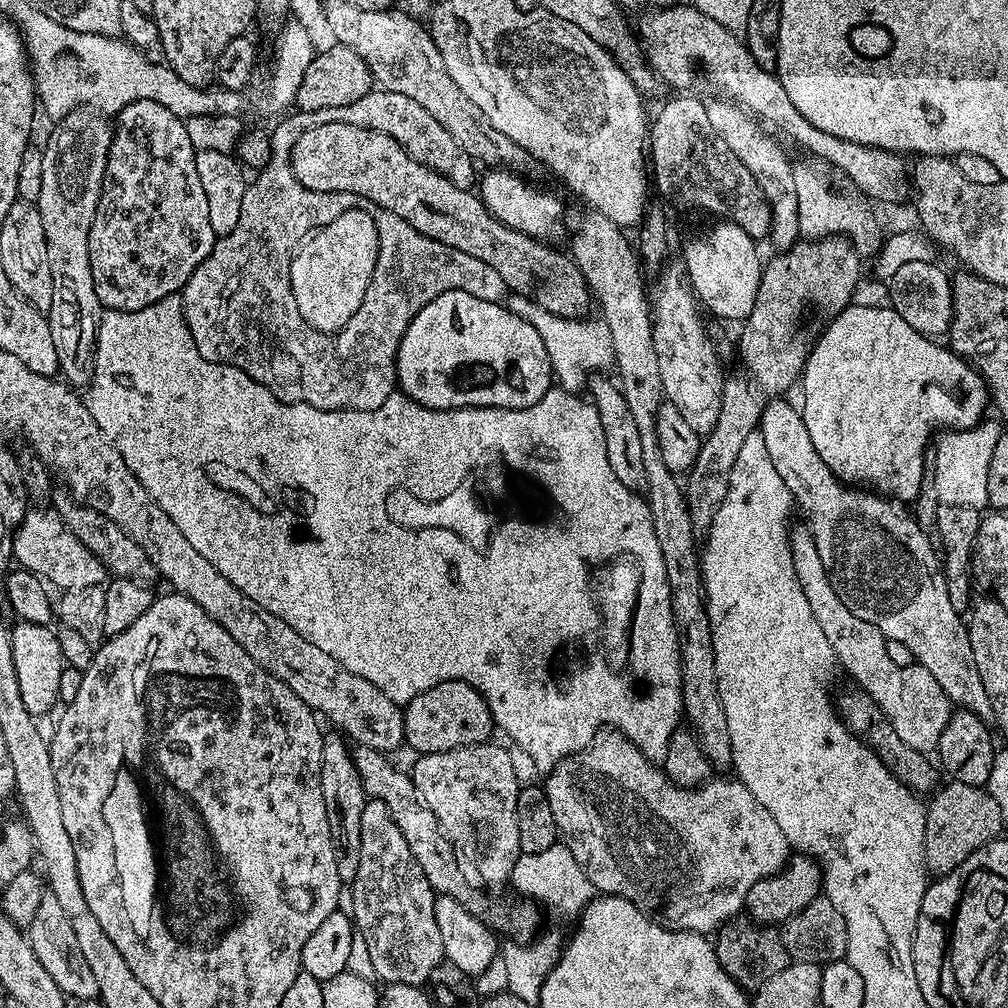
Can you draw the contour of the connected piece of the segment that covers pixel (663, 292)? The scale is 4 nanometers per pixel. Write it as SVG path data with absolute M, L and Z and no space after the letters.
M668 266L659 273L661 276L656 284L656 297L654 294L650 300L654 354L658 354L658 374L662 374L665 397L671 404L678 406L678 414L682 414L688 425L703 438L710 434L710 430L714 430L714 422L718 422L726 372L720 369L716 348L700 321L701 309L691 287L686 283L685 273L679 267L676 268Z

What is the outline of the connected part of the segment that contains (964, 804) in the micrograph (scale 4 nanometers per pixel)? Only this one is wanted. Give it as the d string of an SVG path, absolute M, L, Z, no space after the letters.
M952 780L942 788L926 804L924 867L936 878L950 874L962 862L966 862L974 850L997 839L1003 833L1000 831L1005 831L1006 828L1002 822L1002 810L998 810L998 802L994 802L987 787L966 786Z

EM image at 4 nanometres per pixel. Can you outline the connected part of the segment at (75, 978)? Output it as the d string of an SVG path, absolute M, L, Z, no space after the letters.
M50 894L44 895L34 922L27 925L26 935L32 943L34 954L38 954L38 962L46 966L46 974L54 978L54 982L63 990L65 997L76 1002L99 997L98 982L94 982L94 973L90 971L90 965L86 962L81 947L78 946L78 937L74 935L74 930L70 926L70 921L66 919L66 913L63 912L58 898Z

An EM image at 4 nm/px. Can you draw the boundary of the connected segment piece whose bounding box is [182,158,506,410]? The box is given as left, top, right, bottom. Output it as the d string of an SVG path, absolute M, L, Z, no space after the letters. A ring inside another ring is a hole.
M274 158L267 166L259 169L255 176L256 181L253 184L251 181L244 189L242 214L238 218L238 226L234 226L234 230L230 230L230 234L217 239L212 252L196 267L192 277L184 284L182 296L187 301L187 311L184 313L184 320L189 324L190 334L194 336L194 346L198 346L198 354L202 354L202 358L206 358L210 362L229 364L238 370L242 370L247 376L254 378L262 386L266 386L285 404L309 404L315 408L325 408L326 410L338 410L339 408L374 410L378 406L382 406L382 402L386 402L386 398L390 398L390 394L397 387L396 355L398 354L398 346L402 342L404 331L408 329L410 322L418 314L418 310L422 310L422 306L426 306L431 300L438 298L438 294L453 292L454 290L463 290L466 294L480 296L486 302L500 302L505 299L506 289L502 278L498 274L498 270L494 270L494 266L482 262L482 258L474 258L470 254L462 254L462 250L454 250L434 238L426 238L418 230L414 230L414 226L410 226L410 222L398 218L398 214L390 214L390 210L386 210L361 196L354 196L351 192L315 192L306 186L302 186L302 182L298 182L298 178L294 174L291 159L284 158L284 160L280 160L280 158ZM355 208L368 211L370 217L374 220L374 226L377 227L377 236L380 239L380 252L377 254L377 264L374 266L369 288L365 290L365 298L361 305L358 306L357 312L350 318L348 324L337 332L319 332L318 329L312 328L303 320L302 314L299 313L298 306L295 304L290 278L294 249L302 244L313 230L326 226L344 211L354 210Z

